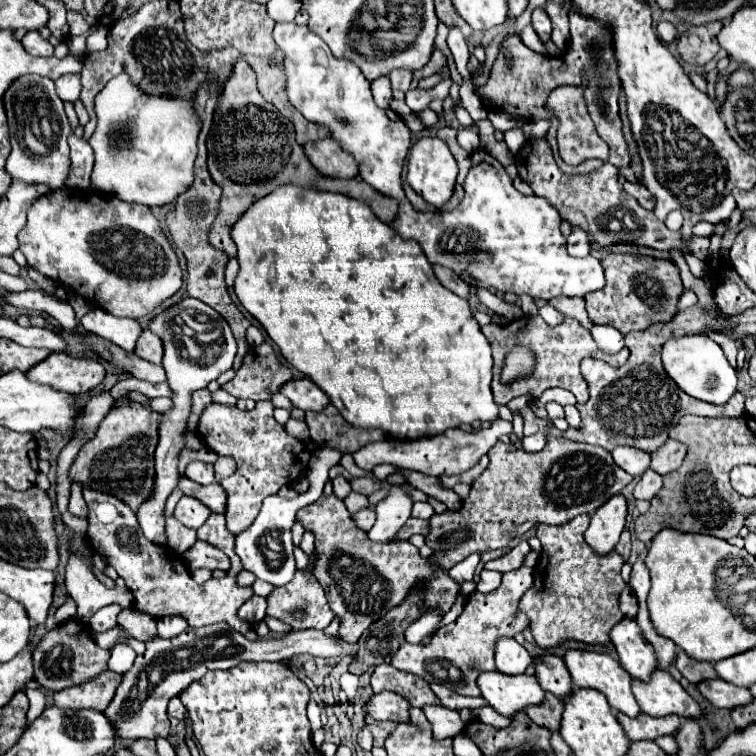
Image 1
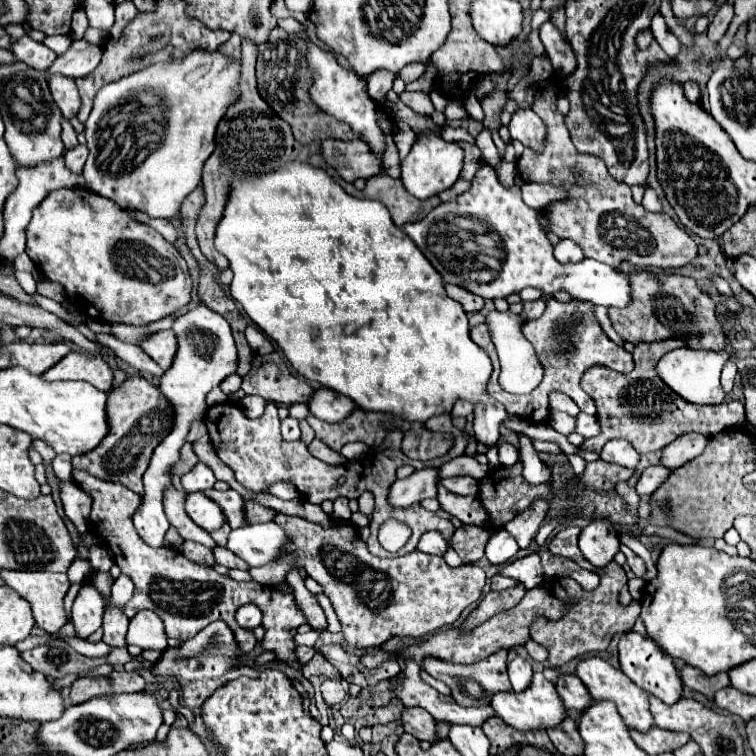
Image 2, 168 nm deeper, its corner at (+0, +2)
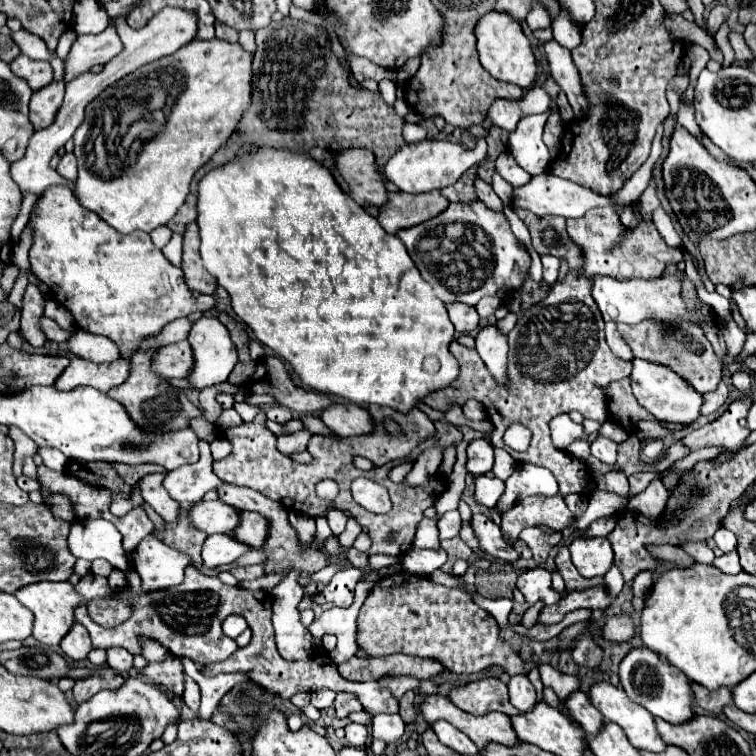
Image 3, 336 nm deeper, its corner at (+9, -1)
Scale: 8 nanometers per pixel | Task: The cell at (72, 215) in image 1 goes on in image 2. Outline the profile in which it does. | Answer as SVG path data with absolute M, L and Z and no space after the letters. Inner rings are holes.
M62 188L62 190L56 190L56 192L50 192L32 212L32 220L26 228L26 236L28 236L28 244L26 244L26 254L34 260L36 268L44 274L44 278L52 280L52 282L60 282L66 290L66 300L70 302L76 302L72 306L76 306L78 310L84 310L88 312L86 316L92 318L92 320L100 320L100 322L118 322L118 324L130 324L130 326L146 326L150 322L156 322L156 320L162 320L170 314L174 314L178 308L186 306L190 302L190 292L192 292L192 278L188 274L188 266L186 266L186 260L182 258L182 254L170 244L166 242L154 228L150 228L148 224L140 224L136 220L132 220L116 202L108 200L108 198L102 198L86 188Z

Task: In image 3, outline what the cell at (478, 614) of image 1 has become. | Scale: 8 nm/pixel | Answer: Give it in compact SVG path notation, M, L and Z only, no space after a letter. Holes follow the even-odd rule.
M485 677L481 681L457 685L449 691L449 701L471 715L485 715L489 711L501 711L505 715L517 715L509 703L507 685L497 677Z

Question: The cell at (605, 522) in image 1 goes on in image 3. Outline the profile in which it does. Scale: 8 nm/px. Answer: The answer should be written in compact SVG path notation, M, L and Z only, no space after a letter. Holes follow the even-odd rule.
M577 535L571 545L573 565L583 577L603 577L613 565L613 549L607 537L581 537Z

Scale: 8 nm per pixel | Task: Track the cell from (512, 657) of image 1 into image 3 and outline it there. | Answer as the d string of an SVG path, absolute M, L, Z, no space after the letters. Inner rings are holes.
M513 675L513 677L509 679L507 687L509 687L511 705L517 707L519 711L529 711L529 709L537 703L535 689L533 689L533 685L529 683L527 675Z

